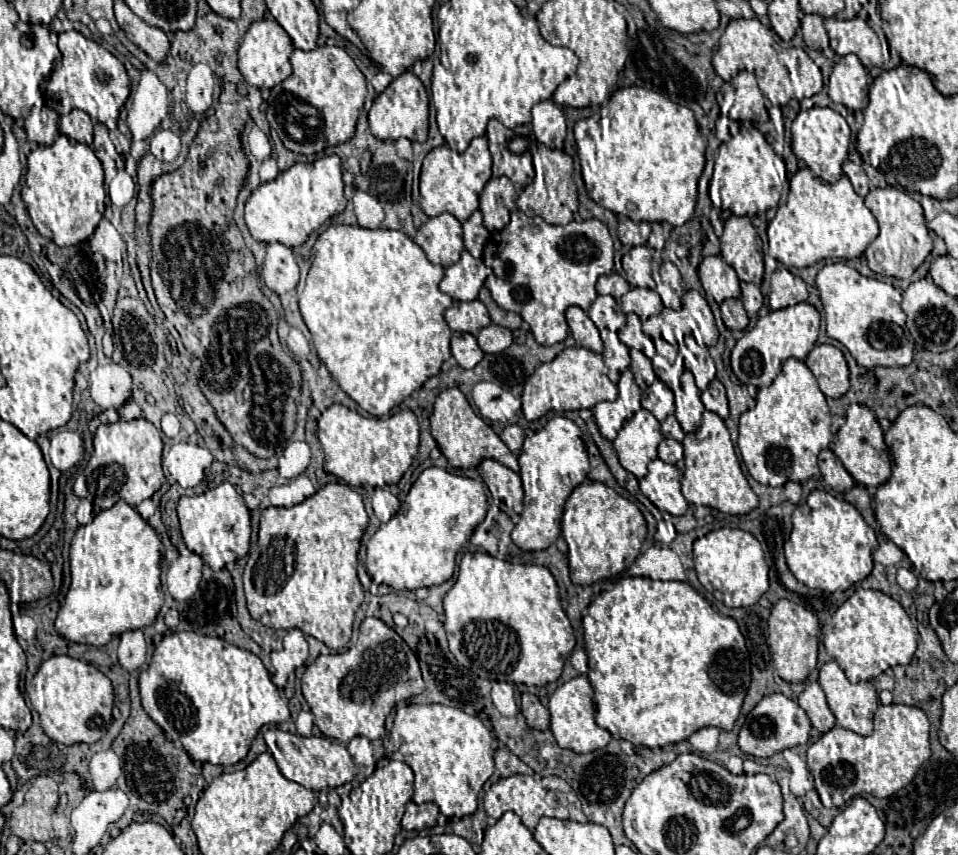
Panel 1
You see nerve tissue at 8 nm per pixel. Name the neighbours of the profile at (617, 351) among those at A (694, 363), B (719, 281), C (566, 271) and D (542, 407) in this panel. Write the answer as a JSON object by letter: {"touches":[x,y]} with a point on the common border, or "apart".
{"A":"apart","B":"apart","C":"apart","D":{"touches":[606,370]}}

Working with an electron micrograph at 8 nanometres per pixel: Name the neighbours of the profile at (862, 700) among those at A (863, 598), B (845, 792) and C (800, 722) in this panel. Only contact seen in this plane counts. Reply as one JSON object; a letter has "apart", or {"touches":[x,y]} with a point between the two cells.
{"A":{"touches":[845,674]},"B":{"touches":[859,733]},"C":"apart"}

